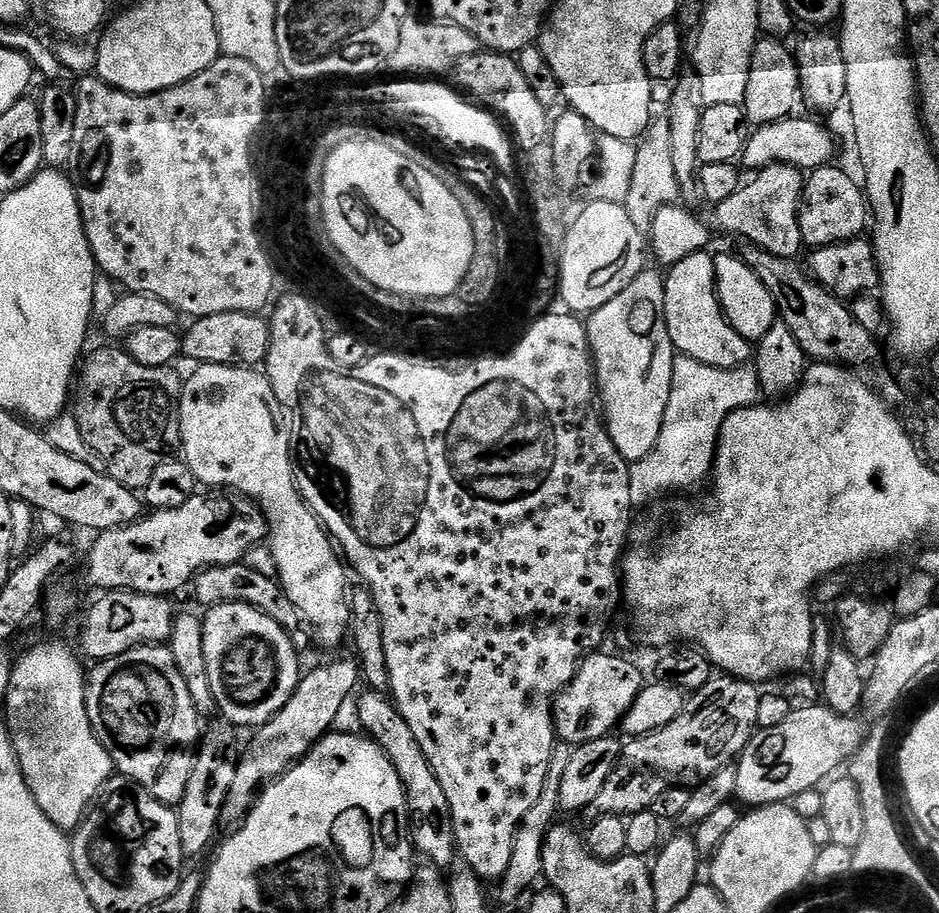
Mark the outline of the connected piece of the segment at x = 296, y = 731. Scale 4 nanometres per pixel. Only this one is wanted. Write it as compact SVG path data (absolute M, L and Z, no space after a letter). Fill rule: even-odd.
M355 663L328 664L325 668L316 668L313 672L305 671L301 675L286 706L282 706L282 710L274 714L274 718L255 729L253 736L256 737L237 759L234 782L230 782L230 790L220 811L221 821L243 820L256 803L262 789L284 775L297 760L302 760L306 753L311 752L321 736L325 735L333 727L331 724L339 718L340 711L344 708L344 699L352 691L351 696L357 691L356 679L359 681L361 676L362 673Z

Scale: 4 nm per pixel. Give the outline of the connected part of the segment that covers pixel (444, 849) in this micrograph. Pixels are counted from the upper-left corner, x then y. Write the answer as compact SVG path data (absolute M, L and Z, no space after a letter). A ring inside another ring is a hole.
M379 691L364 692L357 695L359 698L356 702L356 714L365 729L362 730L387 754L388 760L403 783L410 815L410 838L413 847L419 855L421 853L426 856L433 867L445 870L444 868L456 860L452 815L449 803L446 801L446 794L442 793L442 786L430 770L425 752L395 705Z

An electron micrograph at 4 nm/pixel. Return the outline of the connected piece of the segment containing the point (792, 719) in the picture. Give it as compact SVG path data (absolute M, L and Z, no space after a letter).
M794 710L779 726L759 729L740 753L735 765L735 799L752 808L791 802L798 794L823 785L840 763L851 760L861 741L860 724L852 716L839 716L827 710Z

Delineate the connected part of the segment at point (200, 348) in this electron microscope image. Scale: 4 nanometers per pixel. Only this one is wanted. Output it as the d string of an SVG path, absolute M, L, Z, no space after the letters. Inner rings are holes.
M227 312L213 316L201 316L196 324L182 336L182 352L186 357L202 364L234 364L237 366L260 366L268 355L270 324L263 315L251 312Z

